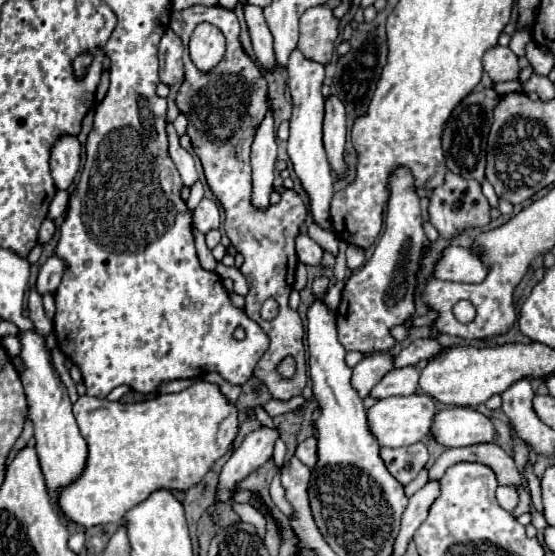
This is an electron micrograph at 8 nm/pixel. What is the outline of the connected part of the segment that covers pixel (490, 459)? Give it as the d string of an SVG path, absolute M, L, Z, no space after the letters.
M479 443L479 445L469 445L469 447L459 447L459 449L447 449L435 465L429 469L429 479L441 479L441 475L455 463L463 461L475 461L491 467L497 475L499 485L517 485L519 491L519 501L513 511L515 517L521 513L530 512L531 497L525 493L519 471L513 463L513 459L497 445L497 443Z

